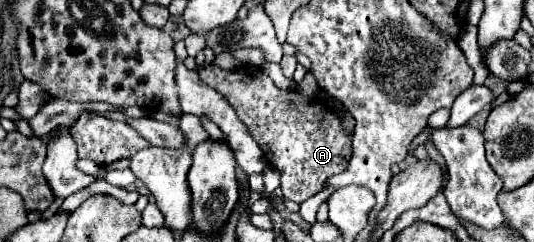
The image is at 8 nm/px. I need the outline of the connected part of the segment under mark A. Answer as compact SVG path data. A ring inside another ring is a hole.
M209 64L205 70L199 70L199 76L207 86L213 86L217 92L221 92L221 94L225 94L225 98L229 98L229 104L237 110L237 114L245 122L245 126L249 126L255 142L263 150L265 160L281 172L281 190L283 190L285 200L293 200L297 204L305 202L307 198L311 198L323 190L327 178L331 178L347 168L351 138L341 128L341 120L335 116L333 108L327 106L323 100L307 98L307 96L299 94L297 90L289 90L289 92L279 90L273 84L273 80L267 74L263 74L263 70L259 66L241 66L241 68L229 72L229 70L221 70L215 64Z

